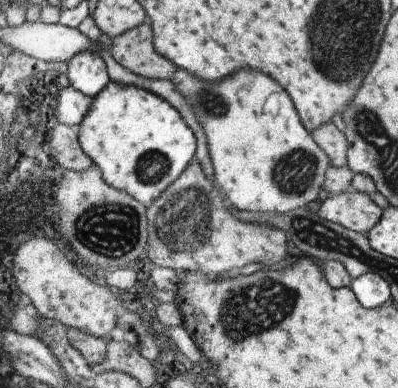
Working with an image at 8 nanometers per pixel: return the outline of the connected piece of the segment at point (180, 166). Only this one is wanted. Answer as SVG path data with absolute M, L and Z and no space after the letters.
M113 81L100 96L94 97L94 105L90 109L90 113L86 116L86 119L82 121L80 129L80 137L82 138L82 145L86 150L86 153L94 159L95 163L100 165L102 171L105 173L105 179L110 185L116 186L122 191L132 193L134 197L138 198L138 201L142 201L146 205L152 205L158 197L161 197L162 193L166 191L177 179L182 177L182 173L186 171L197 160L197 153L199 150L199 139L197 132L181 114L181 110L168 101L166 98L150 91L150 89L144 89L144 87L138 87L138 85L120 85L118 81Z

